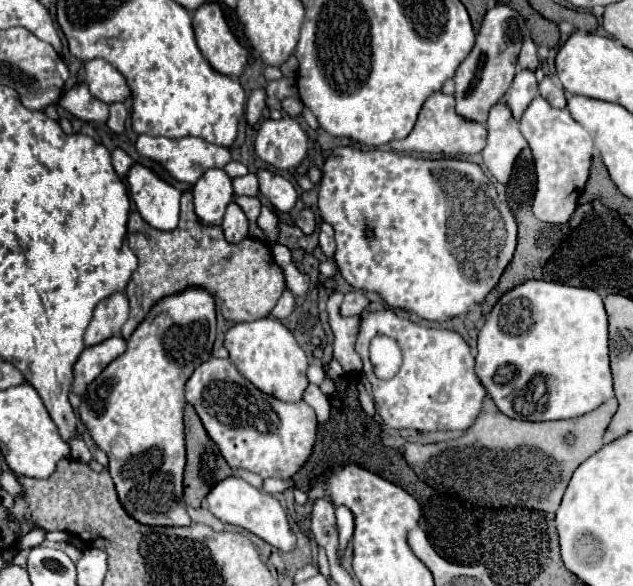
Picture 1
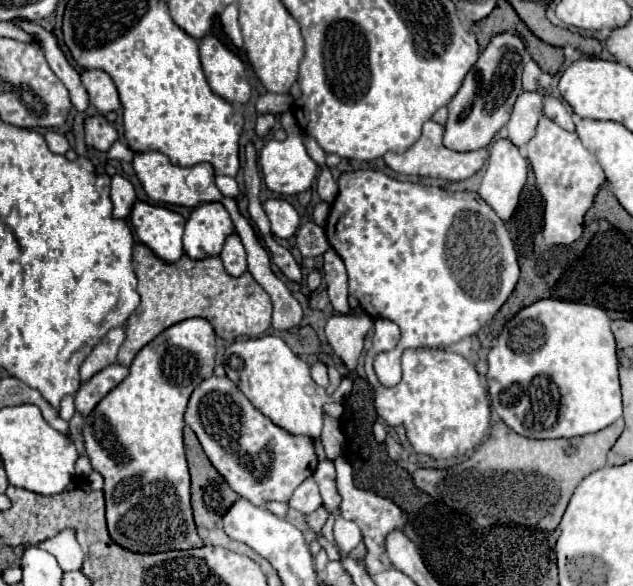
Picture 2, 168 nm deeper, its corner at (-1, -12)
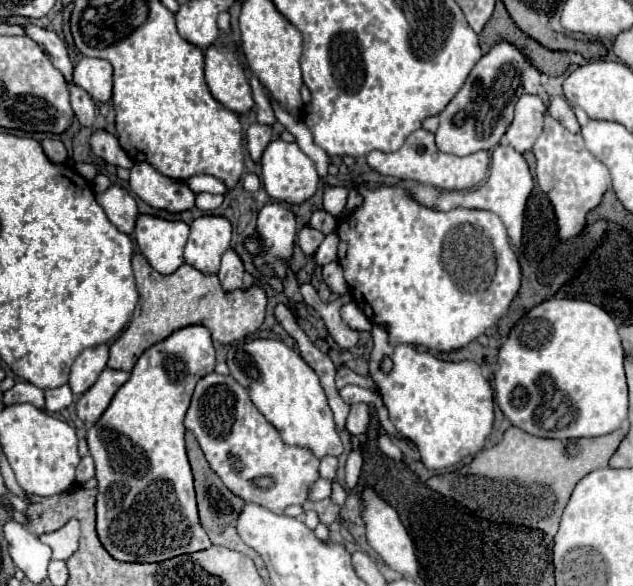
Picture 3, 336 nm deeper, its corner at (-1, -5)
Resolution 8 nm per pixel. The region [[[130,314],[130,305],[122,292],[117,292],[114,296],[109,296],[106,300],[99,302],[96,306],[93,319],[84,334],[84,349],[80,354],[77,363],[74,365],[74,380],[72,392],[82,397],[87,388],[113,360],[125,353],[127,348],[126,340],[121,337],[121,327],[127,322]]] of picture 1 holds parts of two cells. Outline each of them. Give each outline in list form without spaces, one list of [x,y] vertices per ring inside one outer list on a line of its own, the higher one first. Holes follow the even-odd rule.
[[[122,292],[109,296],[96,306],[93,319],[84,334],[84,347],[96,346],[114,336],[120,336],[121,327],[127,322],[130,305]]]
[[[114,336],[90,348],[84,347],[77,363],[74,365],[74,380],[72,392],[82,397],[87,388],[113,360],[125,353],[126,340],[120,336]]]

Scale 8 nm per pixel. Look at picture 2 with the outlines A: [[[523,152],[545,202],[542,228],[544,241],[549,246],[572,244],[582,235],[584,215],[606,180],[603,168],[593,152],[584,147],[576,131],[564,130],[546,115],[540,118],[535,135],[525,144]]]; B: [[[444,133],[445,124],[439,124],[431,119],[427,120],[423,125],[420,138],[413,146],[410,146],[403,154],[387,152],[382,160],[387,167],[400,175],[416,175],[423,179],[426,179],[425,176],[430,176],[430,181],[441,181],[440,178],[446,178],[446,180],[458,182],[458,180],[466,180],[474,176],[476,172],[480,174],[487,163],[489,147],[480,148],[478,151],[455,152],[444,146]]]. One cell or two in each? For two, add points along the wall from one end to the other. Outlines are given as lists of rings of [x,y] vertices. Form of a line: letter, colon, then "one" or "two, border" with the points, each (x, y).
A: one
B: one

